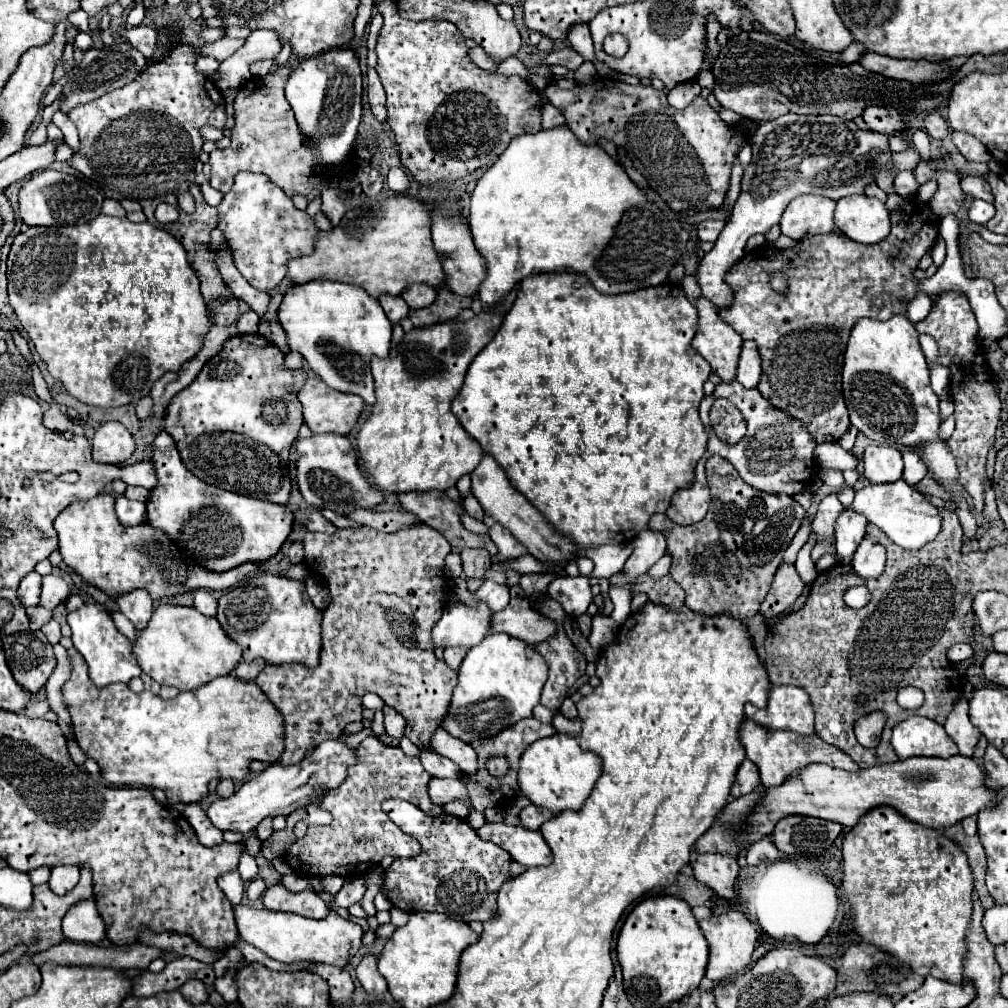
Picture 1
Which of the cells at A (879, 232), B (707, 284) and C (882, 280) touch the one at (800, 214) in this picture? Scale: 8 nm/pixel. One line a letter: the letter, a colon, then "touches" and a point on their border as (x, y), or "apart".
A: touches (833, 216)
B: touches (804, 194)
C: touches (817, 234)

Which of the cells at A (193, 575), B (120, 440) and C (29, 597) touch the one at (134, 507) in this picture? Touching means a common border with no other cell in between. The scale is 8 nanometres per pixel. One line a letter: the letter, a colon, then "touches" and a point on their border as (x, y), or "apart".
A: touches (118, 517)
B: apart
C: apart

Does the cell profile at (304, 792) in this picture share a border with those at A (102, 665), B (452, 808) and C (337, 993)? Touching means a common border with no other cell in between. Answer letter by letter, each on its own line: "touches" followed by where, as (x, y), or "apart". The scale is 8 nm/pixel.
A: apart
B: apart
C: apart

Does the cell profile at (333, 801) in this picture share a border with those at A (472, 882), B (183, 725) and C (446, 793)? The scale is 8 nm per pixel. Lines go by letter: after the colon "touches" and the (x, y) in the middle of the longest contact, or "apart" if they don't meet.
A: touches (401, 829)
B: apart
C: touches (429, 796)

